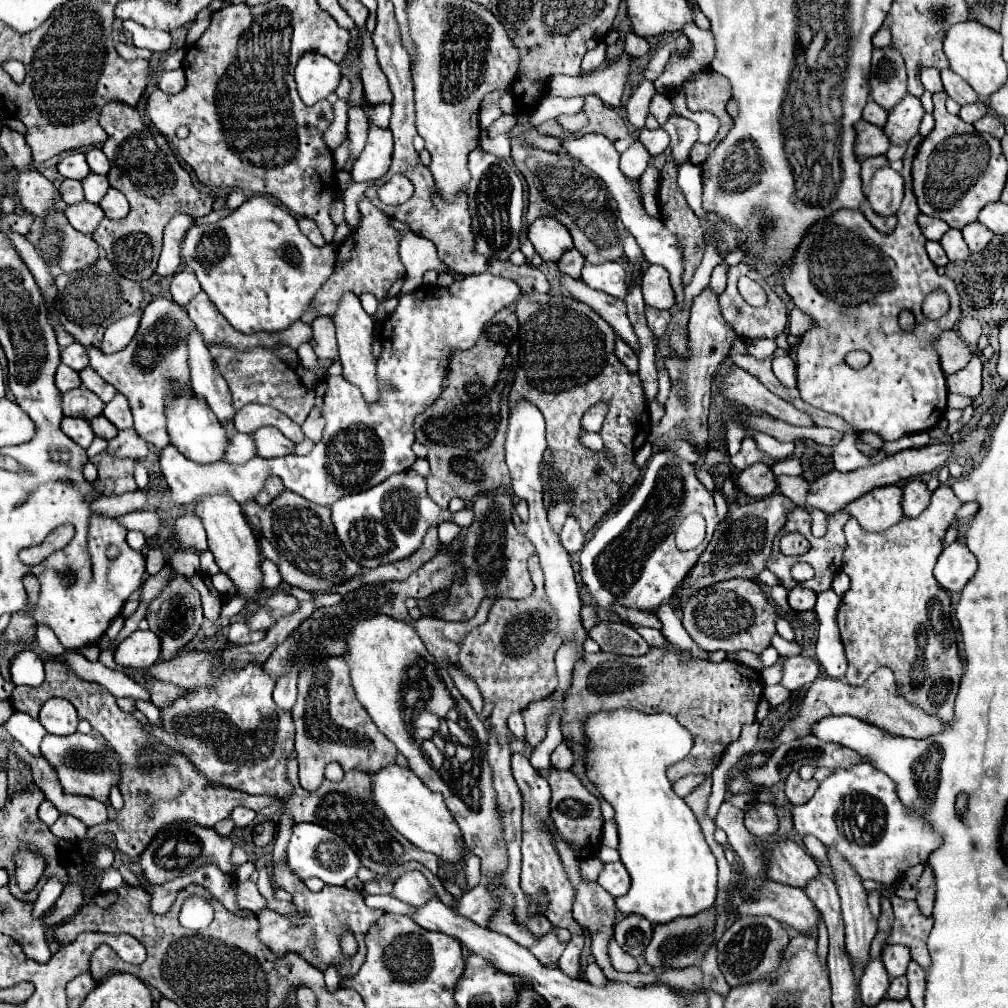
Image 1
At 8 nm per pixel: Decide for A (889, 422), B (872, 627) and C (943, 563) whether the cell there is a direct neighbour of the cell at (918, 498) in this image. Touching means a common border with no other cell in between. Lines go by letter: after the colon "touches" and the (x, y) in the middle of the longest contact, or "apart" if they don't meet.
A: apart
B: touches (924, 510)
C: apart

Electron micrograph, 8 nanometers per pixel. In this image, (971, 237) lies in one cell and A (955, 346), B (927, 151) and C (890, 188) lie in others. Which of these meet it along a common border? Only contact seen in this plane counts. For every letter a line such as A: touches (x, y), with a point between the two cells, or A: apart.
A: apart
B: touches (969, 223)
C: apart

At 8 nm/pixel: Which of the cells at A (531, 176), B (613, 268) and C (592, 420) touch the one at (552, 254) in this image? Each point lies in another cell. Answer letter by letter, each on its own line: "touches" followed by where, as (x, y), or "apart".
A: touches (560, 223)
B: apart
C: apart

